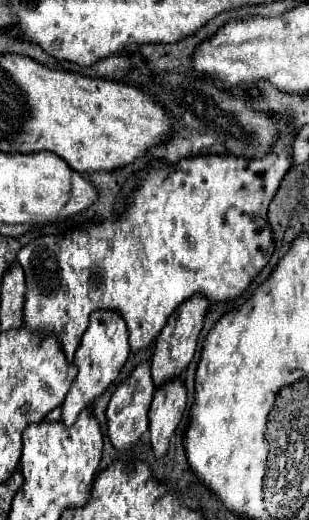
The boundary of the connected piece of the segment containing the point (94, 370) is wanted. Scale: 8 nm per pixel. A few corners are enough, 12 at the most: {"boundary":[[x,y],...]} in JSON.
{"boundary":[[262,161],[150,169],[122,217],[20,249],[72,427],[178,305],[274,253]]}

